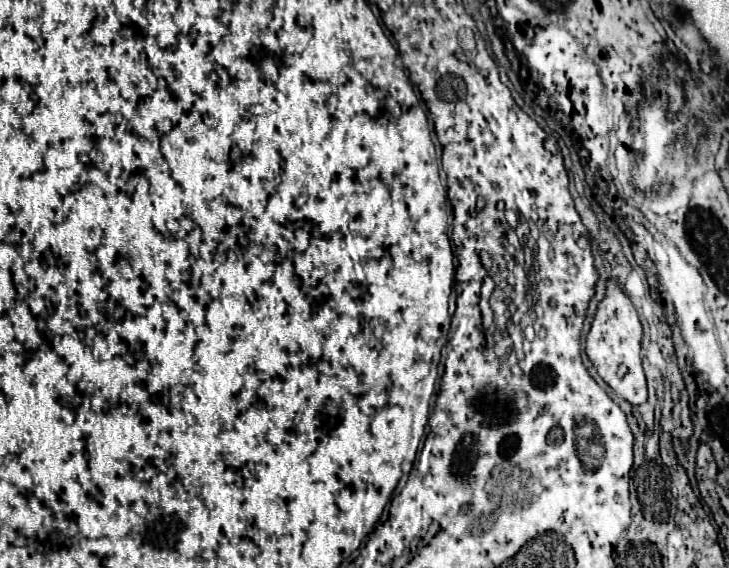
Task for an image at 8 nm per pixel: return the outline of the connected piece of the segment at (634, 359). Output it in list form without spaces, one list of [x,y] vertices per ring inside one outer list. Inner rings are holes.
[[[609,278],[605,296],[597,304],[595,318],[587,334],[585,352],[593,362],[593,366],[597,368],[597,374],[605,380],[605,384],[631,404],[643,404],[647,400],[647,382],[641,366],[641,340],[643,340],[643,326],[639,322],[635,306],[631,304],[629,296],[623,294],[617,280]]]

